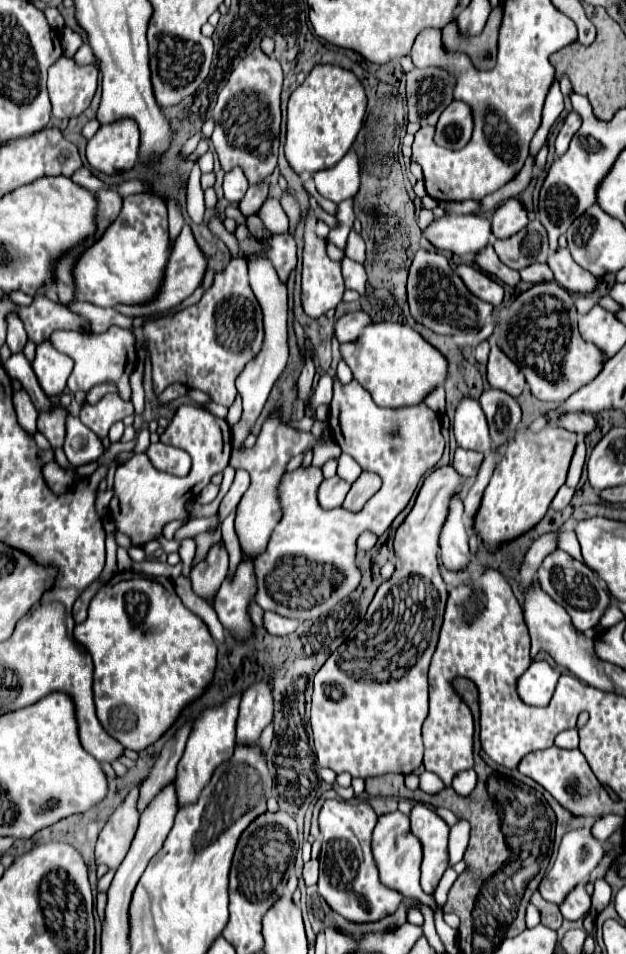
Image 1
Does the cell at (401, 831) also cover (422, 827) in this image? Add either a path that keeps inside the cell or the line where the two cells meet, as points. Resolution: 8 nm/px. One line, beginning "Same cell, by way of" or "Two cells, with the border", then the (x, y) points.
Two cells, with the border (410, 816), (411, 829), (423, 844), (423, 860), (420, 868), (420, 877)

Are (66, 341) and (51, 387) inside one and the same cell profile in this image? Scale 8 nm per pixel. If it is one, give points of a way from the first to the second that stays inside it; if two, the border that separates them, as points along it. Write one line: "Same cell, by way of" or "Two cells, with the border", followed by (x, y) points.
Two cells, with the border (50, 338), (52, 344), (55, 346), (55, 349), (57, 349), (58, 352), (68, 355), (74, 361), (74, 367), (71, 376), (67, 381), (67, 388)

